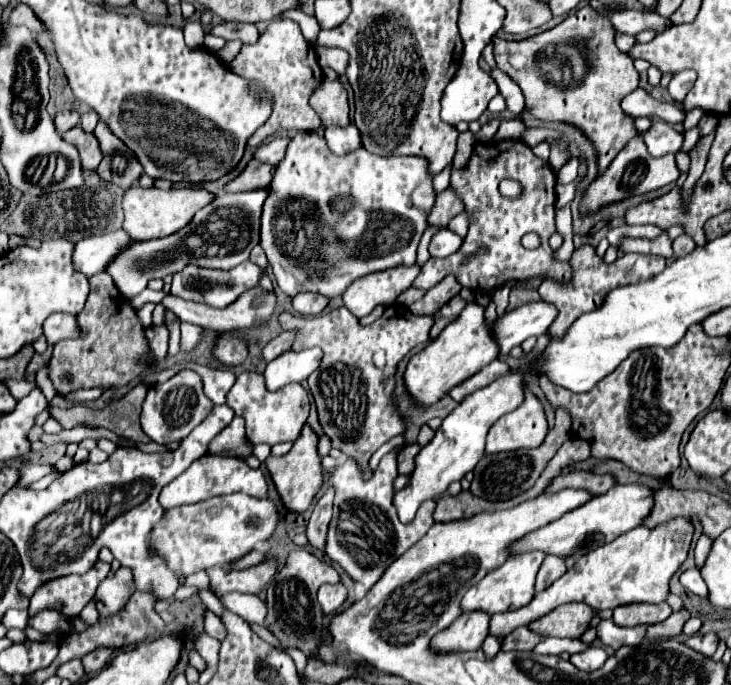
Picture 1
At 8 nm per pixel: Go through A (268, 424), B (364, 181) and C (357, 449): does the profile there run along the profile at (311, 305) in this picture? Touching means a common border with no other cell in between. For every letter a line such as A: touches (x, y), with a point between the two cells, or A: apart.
A: apart
B: touches (312, 292)
C: touches (308, 316)

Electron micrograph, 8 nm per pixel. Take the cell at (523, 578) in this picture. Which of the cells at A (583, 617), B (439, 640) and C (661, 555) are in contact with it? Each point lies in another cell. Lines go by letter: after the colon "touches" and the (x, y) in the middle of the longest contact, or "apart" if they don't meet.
A: apart
B: touches (478, 611)
C: touches (514, 609)

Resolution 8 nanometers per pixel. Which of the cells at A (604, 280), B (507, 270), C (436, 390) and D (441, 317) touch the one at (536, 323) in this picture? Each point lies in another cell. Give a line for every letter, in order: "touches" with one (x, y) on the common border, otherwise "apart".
A: touches (555, 310)
B: apart
C: touches (494, 340)
D: apart

